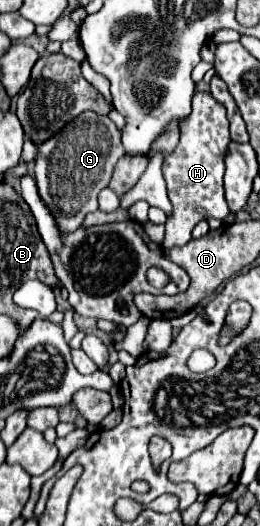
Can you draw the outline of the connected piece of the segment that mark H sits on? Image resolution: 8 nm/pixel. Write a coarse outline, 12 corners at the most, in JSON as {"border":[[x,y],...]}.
{"border":[[193,95],[163,177],[173,205],[163,249],[201,219],[223,221],[225,107]]}

